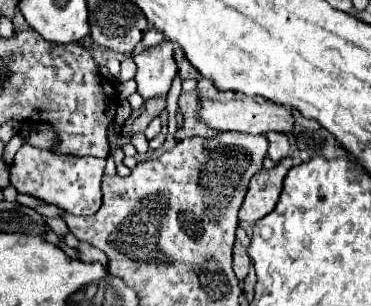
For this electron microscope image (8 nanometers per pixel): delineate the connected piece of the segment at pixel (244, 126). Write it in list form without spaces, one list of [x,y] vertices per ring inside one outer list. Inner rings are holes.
[[[200,79],[196,85],[198,91],[198,121],[208,125],[210,129],[216,131],[242,131],[242,133],[250,133],[250,135],[258,135],[258,133],[268,133],[268,131],[280,131],[286,133],[292,129],[292,113],[286,107],[280,107],[260,95],[248,97],[244,93],[232,93],[232,91],[216,91],[216,87],[212,87],[212,81],[208,79]]]

